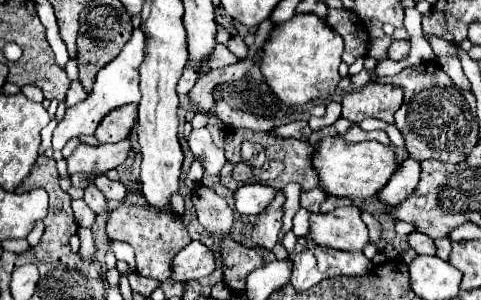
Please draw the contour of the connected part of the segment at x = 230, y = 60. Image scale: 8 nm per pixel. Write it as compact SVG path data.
M218 44L216 52L212 52L212 60L208 60L208 70L210 68L224 68L224 66L232 66L238 64L238 56L234 56L232 52L228 52L228 48L224 44Z

